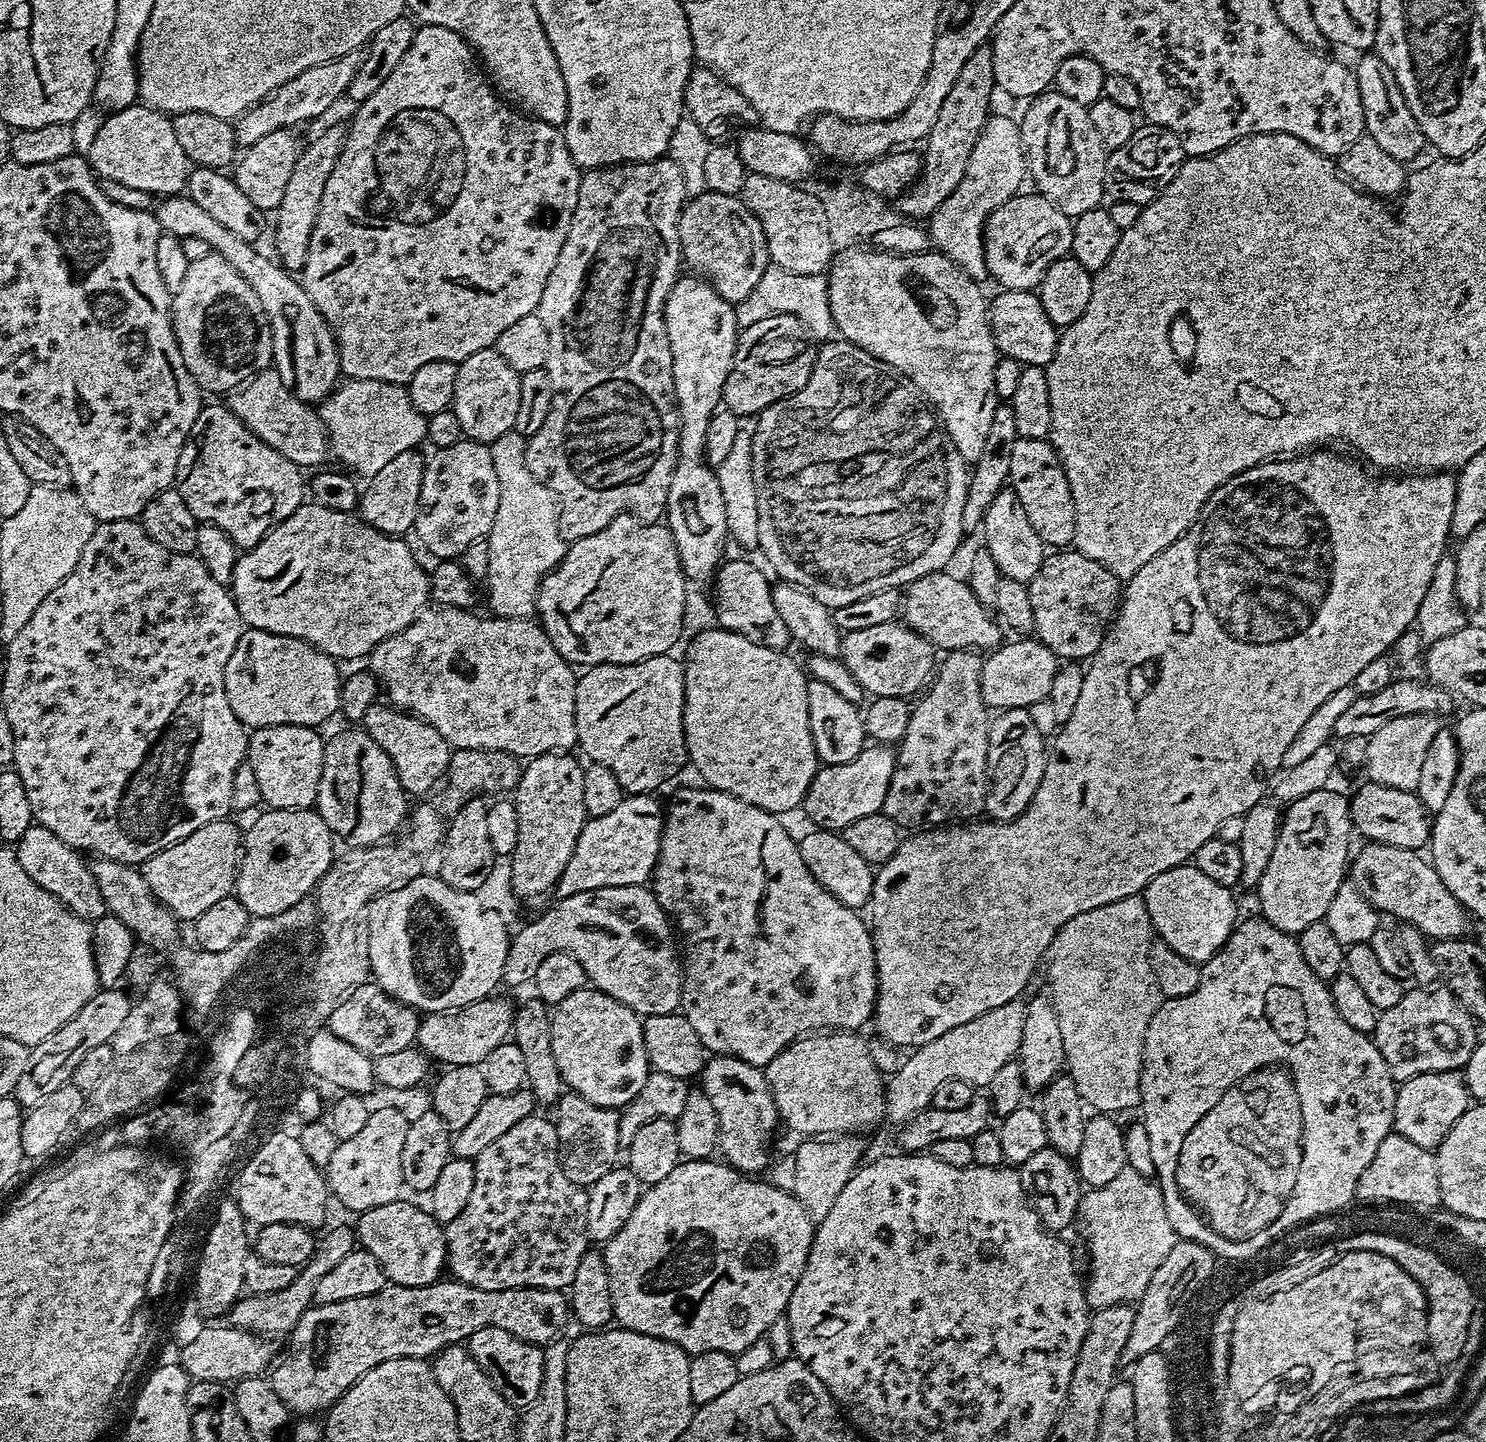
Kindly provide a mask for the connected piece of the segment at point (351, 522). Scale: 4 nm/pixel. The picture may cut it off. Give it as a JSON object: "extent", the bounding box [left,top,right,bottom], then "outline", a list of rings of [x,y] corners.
{"extent":[230,502,429,662],"outline":[[[305,502],[301,504],[298,510],[294,510],[294,514],[290,514],[290,518],[283,520],[278,527],[272,528],[264,536],[262,542],[258,542],[254,547],[247,549],[237,559],[230,591],[232,597],[236,599],[238,614],[243,618],[248,628],[257,628],[258,630],[266,630],[270,634],[305,640],[307,644],[313,644],[319,652],[324,652],[337,662],[356,660],[359,656],[367,657],[383,640],[398,634],[402,630],[406,630],[408,626],[420,617],[421,612],[429,607],[429,573],[426,571],[426,568],[424,572],[423,566],[416,561],[416,556],[412,553],[412,548],[406,541],[407,539],[379,532],[377,528],[370,526],[365,520],[361,520],[359,515],[351,512],[330,510],[311,502]]]}

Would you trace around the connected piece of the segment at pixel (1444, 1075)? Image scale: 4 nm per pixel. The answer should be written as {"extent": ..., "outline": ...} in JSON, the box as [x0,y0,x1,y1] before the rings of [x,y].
{"extent":[1392,1071,1470,1150],"outline":[[[1463,1071],[1418,1074],[1418,1078],[1410,1078],[1397,1087],[1392,1126],[1395,1135],[1410,1138],[1414,1146],[1434,1150],[1442,1138],[1450,1134],[1454,1122],[1466,1114],[1469,1106],[1470,1097]]]}

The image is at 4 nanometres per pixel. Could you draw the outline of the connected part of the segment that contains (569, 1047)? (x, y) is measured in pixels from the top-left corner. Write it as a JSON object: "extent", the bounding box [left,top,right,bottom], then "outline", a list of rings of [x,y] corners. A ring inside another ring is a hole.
{"extent":[551,986,650,1109],"outline":[[[585,986],[551,1013],[553,1050],[563,1083],[603,1108],[623,1109],[646,1086],[650,1065],[641,1017],[598,988]]]}

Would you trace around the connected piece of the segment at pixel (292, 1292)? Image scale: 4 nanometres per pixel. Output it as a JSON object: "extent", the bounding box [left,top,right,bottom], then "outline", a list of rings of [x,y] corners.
{"extent":[230,1224,358,1338],"outline":[[[340,1224],[337,1228],[330,1229],[324,1237],[321,1235],[317,1239],[314,1254],[297,1271],[294,1282],[290,1282],[290,1286],[286,1286],[286,1290],[278,1290],[278,1294],[241,1295],[230,1309],[231,1326],[247,1332],[256,1332],[260,1336],[269,1338],[287,1337],[291,1333],[292,1327],[298,1322],[298,1318],[302,1318],[304,1311],[312,1307],[316,1299],[318,1281],[328,1271],[334,1270],[334,1266],[338,1266],[338,1262],[342,1262],[342,1258],[346,1258],[346,1254],[357,1251],[357,1248],[358,1241],[355,1231],[349,1225],[347,1228],[346,1225]]]}

